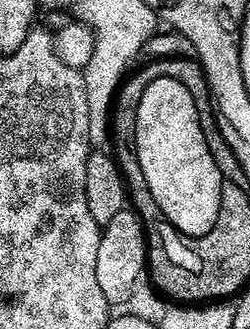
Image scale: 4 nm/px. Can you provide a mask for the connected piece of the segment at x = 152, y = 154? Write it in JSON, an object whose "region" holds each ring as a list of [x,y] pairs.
{"region":[[[162,76],[152,77],[145,92],[141,92],[141,100],[133,112],[133,137],[143,179],[145,184],[149,184],[149,192],[158,213],[163,214],[188,239],[209,233],[225,197],[225,175],[221,167],[213,164],[211,146],[205,144],[205,136],[199,123],[199,107],[196,106],[186,82]]]}

